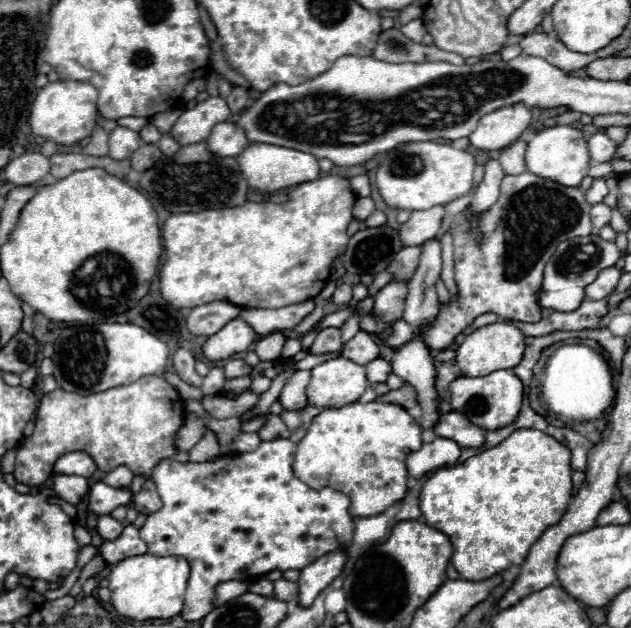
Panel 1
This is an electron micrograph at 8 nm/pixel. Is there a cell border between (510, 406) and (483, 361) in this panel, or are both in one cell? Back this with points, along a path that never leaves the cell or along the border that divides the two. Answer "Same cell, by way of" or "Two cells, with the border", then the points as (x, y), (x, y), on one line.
Two cells, with the border (460, 374), (469, 377), (482, 377), (487, 376), (492, 372), (496, 372), (496, 370), (512, 369)

